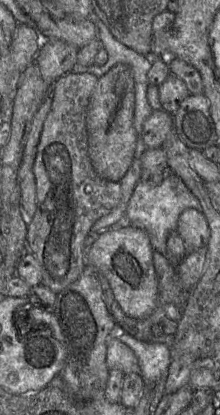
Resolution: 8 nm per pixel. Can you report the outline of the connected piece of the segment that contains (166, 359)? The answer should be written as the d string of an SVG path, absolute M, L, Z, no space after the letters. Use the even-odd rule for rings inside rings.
M117 325L111 337L117 337L134 351L138 359L139 374L146 388L157 384L161 379L166 379L171 363L170 346L160 342L138 340Z

